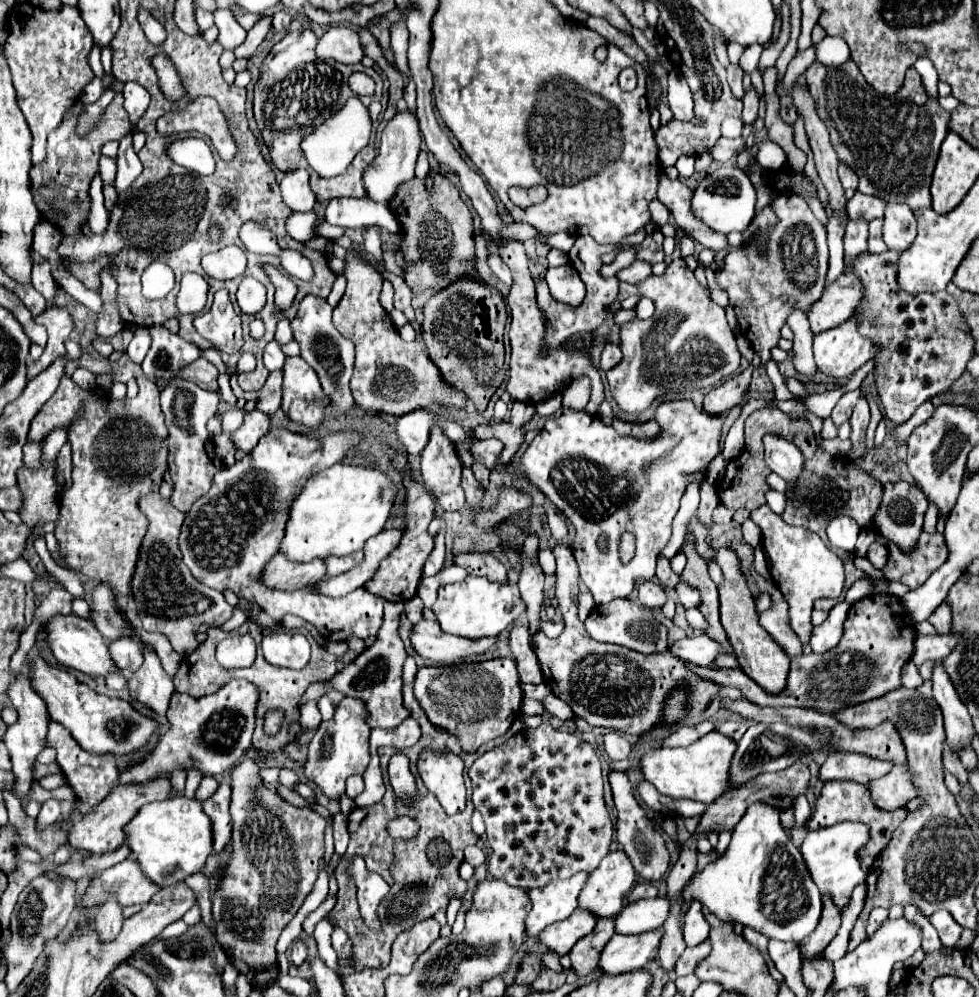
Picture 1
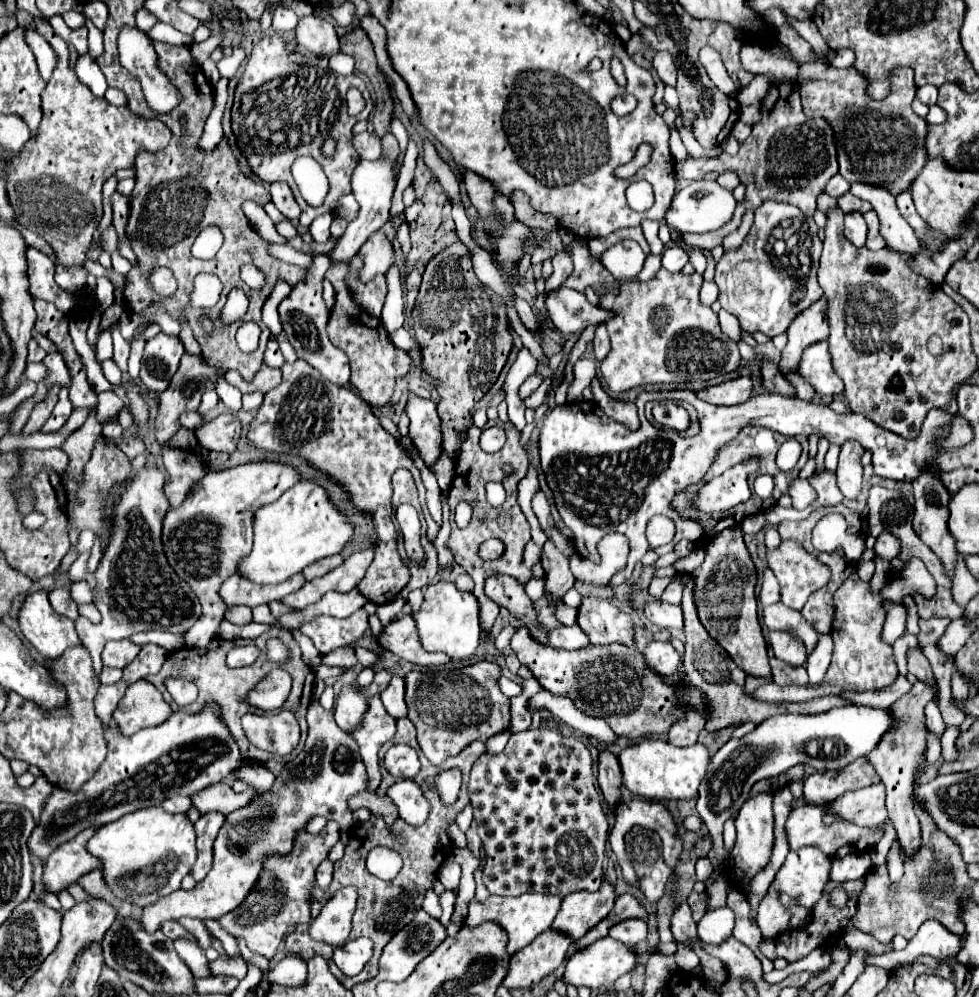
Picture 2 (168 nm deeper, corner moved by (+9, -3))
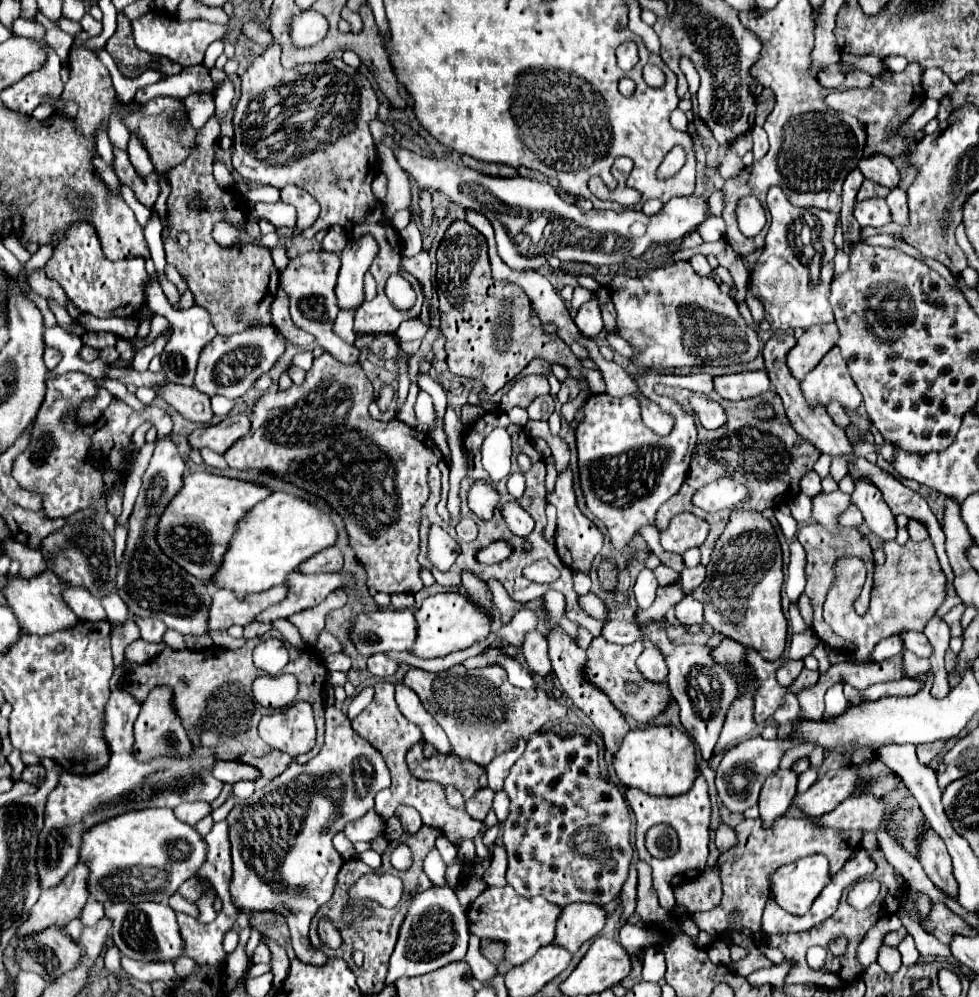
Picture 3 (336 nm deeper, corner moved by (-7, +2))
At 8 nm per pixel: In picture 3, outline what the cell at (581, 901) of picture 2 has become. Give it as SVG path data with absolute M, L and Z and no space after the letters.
M568 905L556 921L554 943L570 953L576 953L582 943L596 937L606 923L606 911L596 905Z

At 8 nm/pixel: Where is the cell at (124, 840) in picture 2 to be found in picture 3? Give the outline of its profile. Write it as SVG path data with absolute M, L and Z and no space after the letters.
M140 809L122 813L120 817L112 817L102 821L80 837L80 863L88 867L88 893L92 899L106 903L140 903L140 901L156 901L168 903L170 895L178 891L178 887L196 875L198 867L206 857L206 841L196 833L194 827L184 825L174 817L172 809Z

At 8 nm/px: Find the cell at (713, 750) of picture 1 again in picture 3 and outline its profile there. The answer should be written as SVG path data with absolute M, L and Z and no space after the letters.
M668 725L632 729L612 759L612 767L624 787L636 787L650 795L680 795L688 791L696 779L696 765L698 759L690 737Z

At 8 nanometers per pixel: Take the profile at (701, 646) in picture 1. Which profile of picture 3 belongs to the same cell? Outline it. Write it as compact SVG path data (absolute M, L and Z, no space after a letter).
M648 645L642 651L642 655L636 661L636 667L652 683L660 683L668 675L668 667L664 665L664 657L662 657L662 653L654 645Z

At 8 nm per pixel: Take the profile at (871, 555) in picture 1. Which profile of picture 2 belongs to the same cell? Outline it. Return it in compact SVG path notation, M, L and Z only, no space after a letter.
M880 534L876 538L876 544L874 544L874 558L882 558L882 560L892 560L896 554L900 552L900 542L894 534Z

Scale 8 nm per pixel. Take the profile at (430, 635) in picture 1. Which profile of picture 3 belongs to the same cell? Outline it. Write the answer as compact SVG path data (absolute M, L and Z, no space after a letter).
M404 609L362 611L354 617L348 629L348 639L360 655L376 655L386 651L406 651L416 639L414 613Z

